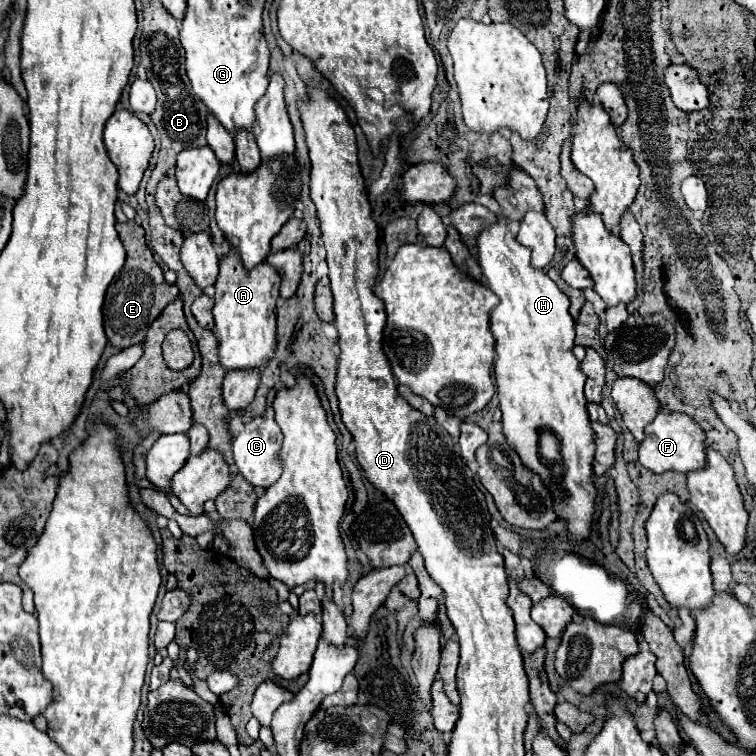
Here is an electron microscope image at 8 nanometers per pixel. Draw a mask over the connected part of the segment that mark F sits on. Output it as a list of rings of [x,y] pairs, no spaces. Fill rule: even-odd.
[[[658,411],[656,419],[646,427],[646,437],[640,443],[638,455],[640,455],[640,465],[650,469],[652,473],[664,473],[664,471],[688,473],[700,469],[706,463],[704,431],[684,413]]]

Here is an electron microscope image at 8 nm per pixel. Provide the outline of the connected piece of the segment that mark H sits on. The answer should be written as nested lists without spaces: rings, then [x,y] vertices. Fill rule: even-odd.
[[[498,217],[496,223],[484,227],[480,231],[480,235],[476,237],[476,249],[478,249],[478,255],[476,255],[476,261],[482,269],[482,275],[486,279],[486,287],[490,291],[494,291],[498,297],[500,297],[500,305],[492,311],[492,317],[490,317],[490,329],[492,329],[492,335],[496,337],[496,353],[498,353],[498,359],[496,359],[496,365],[494,365],[494,373],[496,373],[496,383],[498,383],[498,399],[500,399],[500,409],[502,409],[502,433],[506,437],[506,441],[518,451],[522,463],[532,469],[534,473],[538,473],[542,477],[544,483],[548,483],[552,495],[554,495],[554,509],[558,513],[560,519],[566,519],[568,521],[568,533],[570,533],[570,541],[572,543],[580,543],[582,539],[586,539],[590,535],[590,523],[592,523],[592,513],[594,513],[594,499],[596,499],[596,487],[592,483],[592,461],[594,461],[594,431],[590,427],[590,419],[588,419],[588,413],[586,413],[586,397],[584,397],[584,381],[586,381],[586,375],[580,371],[580,363],[576,361],[574,353],[572,353],[572,347],[574,347],[574,319],[572,315],[568,313],[568,295],[562,293],[558,289],[558,285],[540,269],[532,267],[532,249],[530,247],[524,247],[522,243],[516,241],[516,237],[512,235],[510,227],[508,227],[508,219],[504,217]],[[542,429],[546,431],[552,431],[556,437],[558,437],[558,443],[560,443],[560,455],[562,455],[562,461],[564,461],[564,467],[562,471],[552,471],[548,465],[542,463],[542,457],[540,457],[540,435],[542,435]]]

